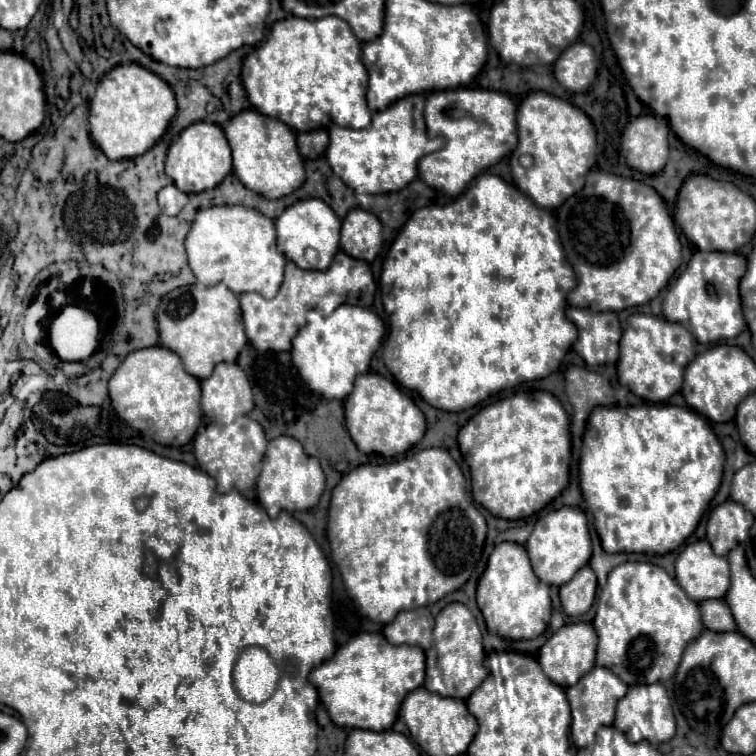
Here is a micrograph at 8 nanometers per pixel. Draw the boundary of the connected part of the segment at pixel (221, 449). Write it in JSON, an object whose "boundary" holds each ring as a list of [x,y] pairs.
{"boundary":[[[247,415],[235,419],[229,425],[209,423],[205,429],[201,429],[195,435],[195,441],[193,441],[197,463],[203,471],[207,471],[217,481],[219,493],[227,493],[231,489],[247,493],[253,489],[257,475],[261,471],[265,445],[267,445],[267,439],[265,439],[263,427],[257,421],[249,419]]]}

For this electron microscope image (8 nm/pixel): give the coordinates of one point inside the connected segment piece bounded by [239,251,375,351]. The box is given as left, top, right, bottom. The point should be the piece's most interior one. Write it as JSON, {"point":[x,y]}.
{"point":[270,324]}

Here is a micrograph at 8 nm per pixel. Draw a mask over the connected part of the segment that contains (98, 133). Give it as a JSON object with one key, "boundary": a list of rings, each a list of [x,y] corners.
{"boundary":[[[119,65],[113,67],[99,81],[97,93],[91,99],[91,137],[109,159],[137,157],[157,143],[157,139],[165,133],[169,121],[173,119],[175,111],[177,101],[167,81],[163,81],[159,75],[155,75],[143,65]]]}

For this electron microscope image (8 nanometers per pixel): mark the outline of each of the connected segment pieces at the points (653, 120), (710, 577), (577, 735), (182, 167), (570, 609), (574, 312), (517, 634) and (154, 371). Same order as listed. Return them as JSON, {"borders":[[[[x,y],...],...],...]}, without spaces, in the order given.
{"borders":[[[[639,115],[627,123],[621,139],[627,165],[653,175],[659,173],[669,157],[669,125],[657,115]]],[[[701,539],[685,545],[685,549],[679,553],[675,561],[675,579],[693,601],[721,599],[729,587],[729,563],[725,557],[715,555],[711,545],[705,539]]],[[[595,665],[587,675],[583,675],[583,679],[579,679],[579,683],[575,683],[575,687],[567,687],[565,691],[571,705],[571,715],[573,715],[571,741],[575,747],[589,747],[595,743],[597,729],[601,725],[613,723],[615,705],[627,693],[627,685],[613,671],[607,671],[607,667]]],[[[199,121],[183,129],[179,139],[169,147],[167,161],[165,161],[167,177],[185,193],[199,193],[205,189],[213,189],[231,171],[233,165],[231,165],[231,149],[227,137],[223,135],[223,129],[219,125],[209,121]]],[[[587,565],[583,567],[583,571],[577,571],[571,583],[559,587],[559,597],[565,613],[573,617],[587,613],[595,601],[595,589],[597,589],[597,577],[593,569]]],[[[569,307],[567,309],[567,319],[575,323],[579,329],[579,337],[573,345],[573,349],[585,359],[587,365],[607,365],[615,363],[619,359],[619,339],[621,339],[621,325],[617,319],[617,313],[613,311],[601,311],[593,313],[591,309],[579,309],[579,307]]],[[[499,543],[489,555],[487,567],[477,583],[477,605],[487,629],[505,639],[533,639],[541,635],[551,617],[549,585],[539,581],[531,569],[529,555],[519,543]]],[[[161,345],[131,351],[109,381],[109,397],[117,415],[137,431],[145,431],[161,445],[187,445],[201,423],[199,379],[183,369],[175,351]]]]}

